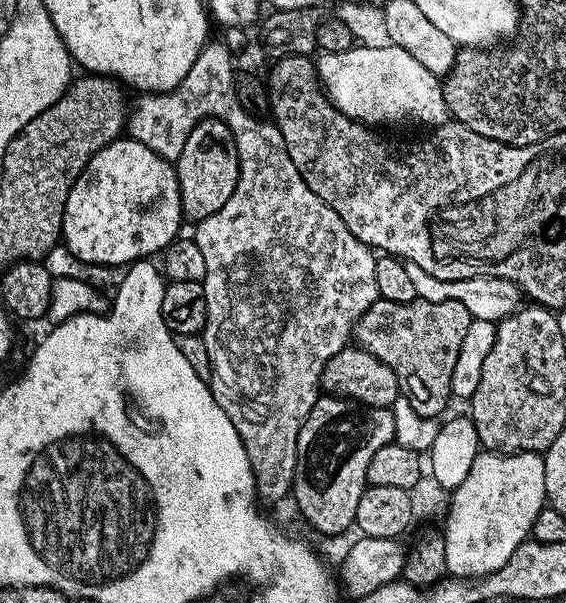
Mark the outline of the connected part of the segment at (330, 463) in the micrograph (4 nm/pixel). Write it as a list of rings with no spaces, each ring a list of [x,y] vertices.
[[[321,396],[317,398],[306,424],[298,432],[298,452],[296,453],[296,475],[292,481],[291,497],[296,498],[300,514],[320,534],[340,534],[343,530],[352,530],[358,500],[362,500],[366,480],[366,468],[370,468],[370,459],[374,452],[394,440],[394,416],[391,409],[383,406],[363,406],[350,398],[339,396]]]

